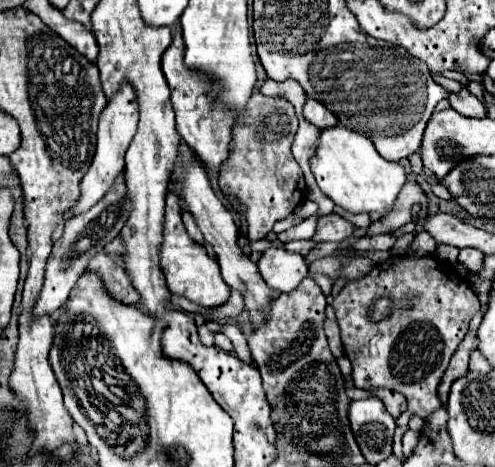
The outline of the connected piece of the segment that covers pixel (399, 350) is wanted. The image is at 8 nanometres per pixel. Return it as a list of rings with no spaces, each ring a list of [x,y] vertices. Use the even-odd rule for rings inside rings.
[[[403,257],[403,259],[391,259],[381,265],[375,265],[365,277],[359,281],[347,283],[341,293],[335,297],[333,307],[337,313],[337,323],[341,327],[341,341],[345,355],[349,357],[353,365],[353,383],[359,389],[371,389],[371,387],[387,387],[393,391],[399,391],[405,395],[409,403],[409,413],[415,413],[419,417],[431,415],[435,409],[441,407],[441,401],[437,397],[439,381],[449,365],[451,355],[455,353],[457,345],[463,341],[471,317],[479,311],[479,299],[475,291],[471,289],[471,283],[465,277],[459,277],[453,273],[455,269],[447,265],[445,261],[435,263],[435,259],[429,257]],[[377,297],[391,297],[393,299],[393,315],[371,323],[367,317],[367,307]]]

